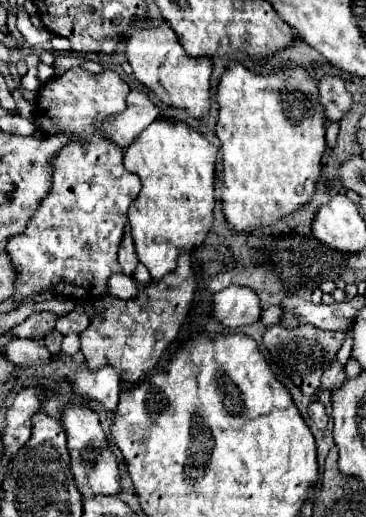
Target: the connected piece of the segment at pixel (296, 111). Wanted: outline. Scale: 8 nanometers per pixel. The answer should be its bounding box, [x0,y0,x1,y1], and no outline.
[216,62,326,234]

